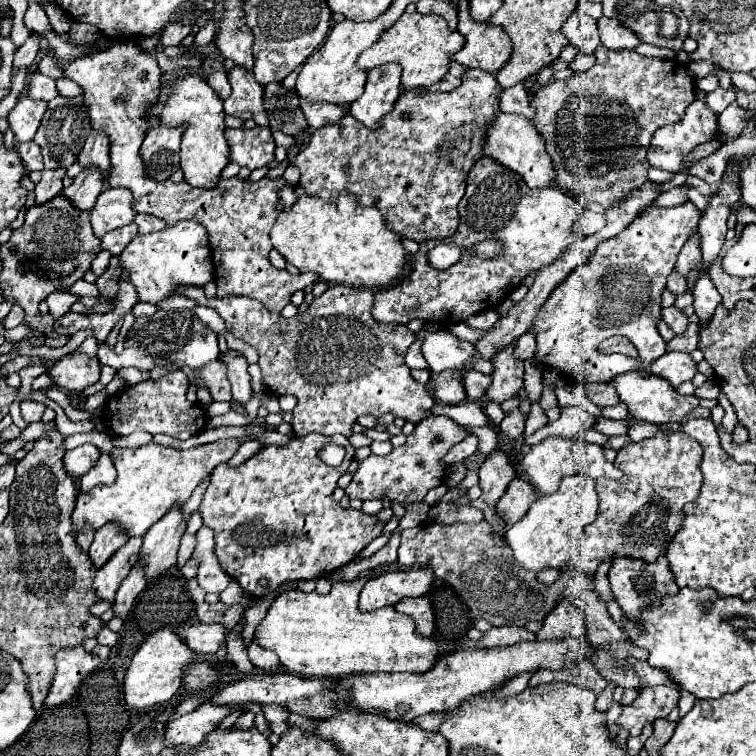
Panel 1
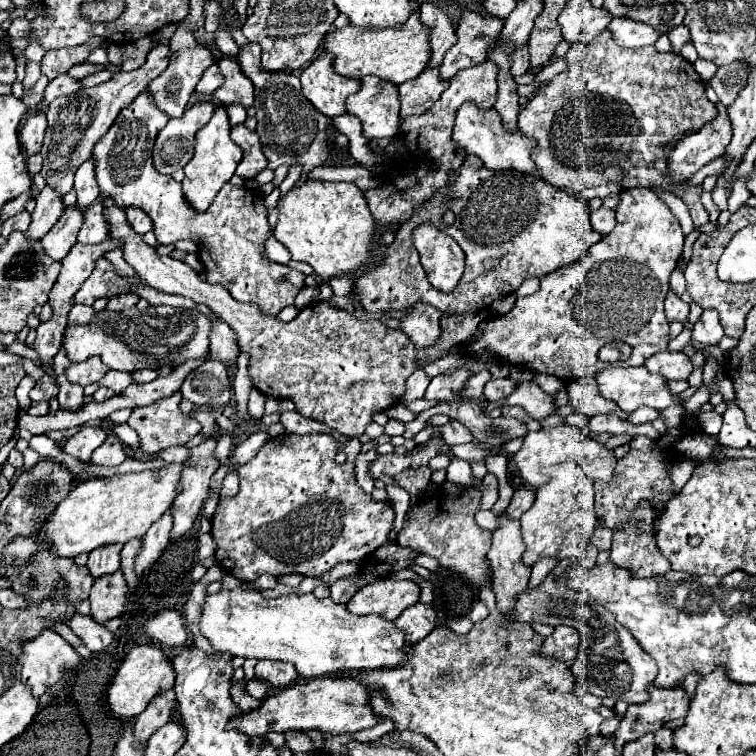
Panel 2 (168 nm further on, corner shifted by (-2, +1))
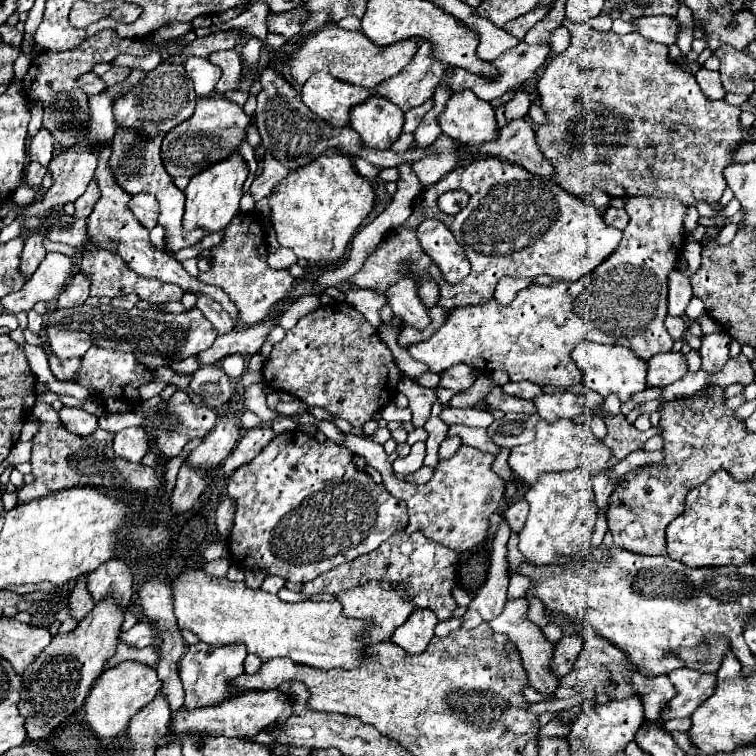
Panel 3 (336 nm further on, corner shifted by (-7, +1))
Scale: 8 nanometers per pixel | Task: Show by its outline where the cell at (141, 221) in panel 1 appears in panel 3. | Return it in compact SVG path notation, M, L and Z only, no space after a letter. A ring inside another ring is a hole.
M147 193L133 195L129 209L143 227L153 229L157 225L157 209L159 207L157 207L157 199L153 195L147 195Z

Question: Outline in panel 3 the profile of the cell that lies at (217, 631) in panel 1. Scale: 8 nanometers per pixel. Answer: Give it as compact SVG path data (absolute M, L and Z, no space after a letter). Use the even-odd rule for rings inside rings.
M139 621L135 627L131 627L129 631L123 631L119 637L131 647L147 647L159 641L155 639L155 627L151 627L151 623L147 621Z

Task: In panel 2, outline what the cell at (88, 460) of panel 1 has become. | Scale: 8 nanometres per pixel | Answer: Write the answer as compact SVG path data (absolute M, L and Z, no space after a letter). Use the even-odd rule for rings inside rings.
M84 425L82 429L78 429L72 437L66 439L64 451L74 455L80 461L90 461L90 455L96 447L100 447L106 441L108 433L102 427L92 427L92 425Z

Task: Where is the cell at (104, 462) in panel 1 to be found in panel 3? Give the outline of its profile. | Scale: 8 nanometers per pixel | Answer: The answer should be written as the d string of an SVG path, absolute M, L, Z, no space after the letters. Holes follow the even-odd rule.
M129 427L115 433L113 451L117 457L139 463L149 449L149 433L143 427Z

